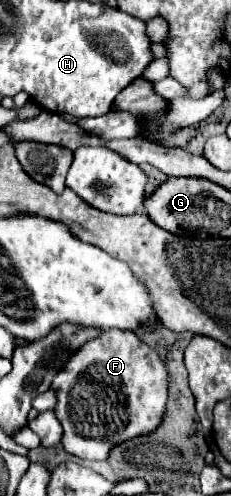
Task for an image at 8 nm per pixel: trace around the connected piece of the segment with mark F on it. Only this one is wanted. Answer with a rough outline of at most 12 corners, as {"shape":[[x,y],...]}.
{"shape":[[103,331],[55,375],[63,449],[103,461],[159,429],[169,373]]}

